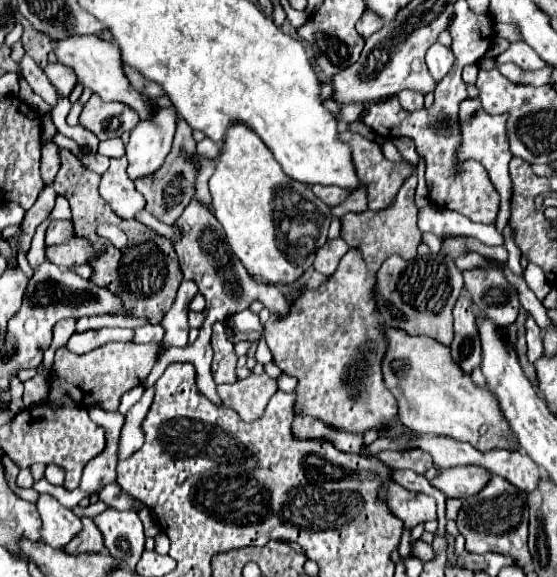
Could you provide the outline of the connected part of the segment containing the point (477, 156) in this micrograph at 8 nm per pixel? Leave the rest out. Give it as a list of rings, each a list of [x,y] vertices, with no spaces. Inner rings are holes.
[[[466,99],[460,107],[462,147],[458,149],[458,159],[474,159],[486,167],[490,181],[494,183],[494,187],[502,199],[502,207],[500,207],[500,213],[496,219],[498,231],[504,231],[504,227],[510,221],[510,201],[512,201],[512,179],[508,173],[508,163],[512,159],[512,151],[510,151],[510,143],[508,143],[508,135],[506,135],[506,121],[508,121],[508,113],[490,115],[484,111],[484,107],[478,99]]]

